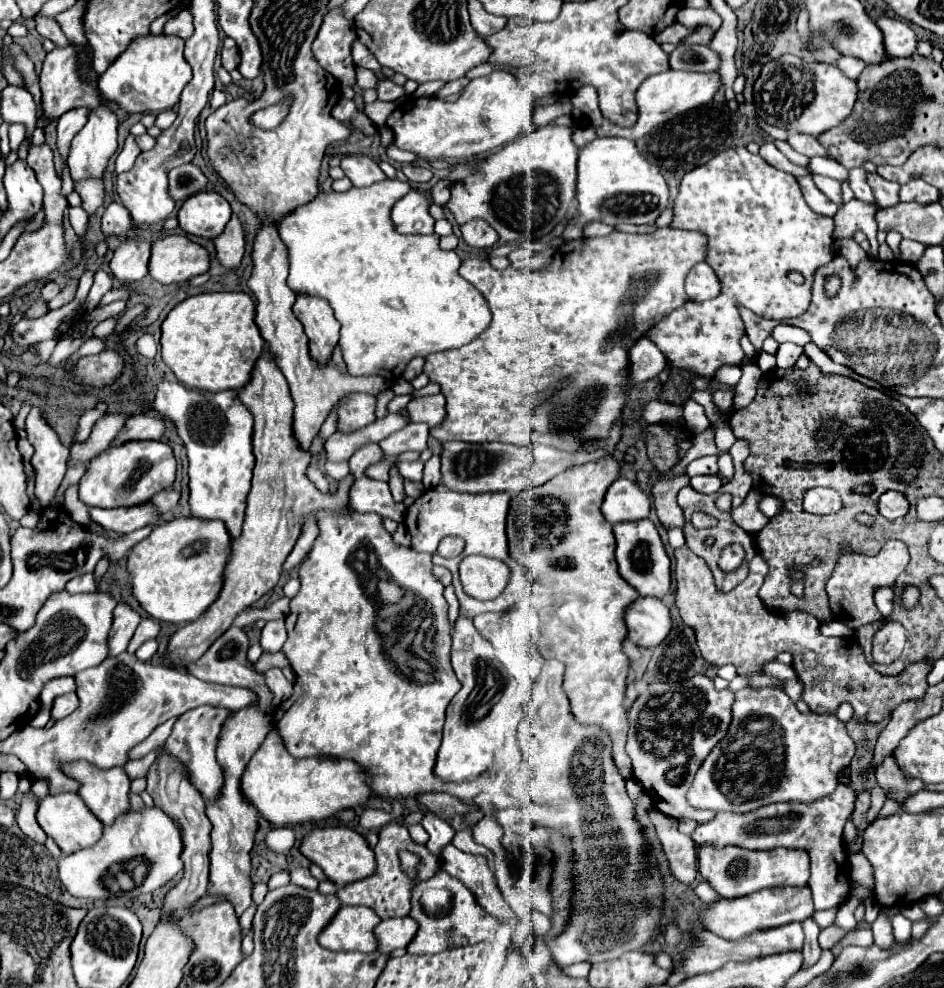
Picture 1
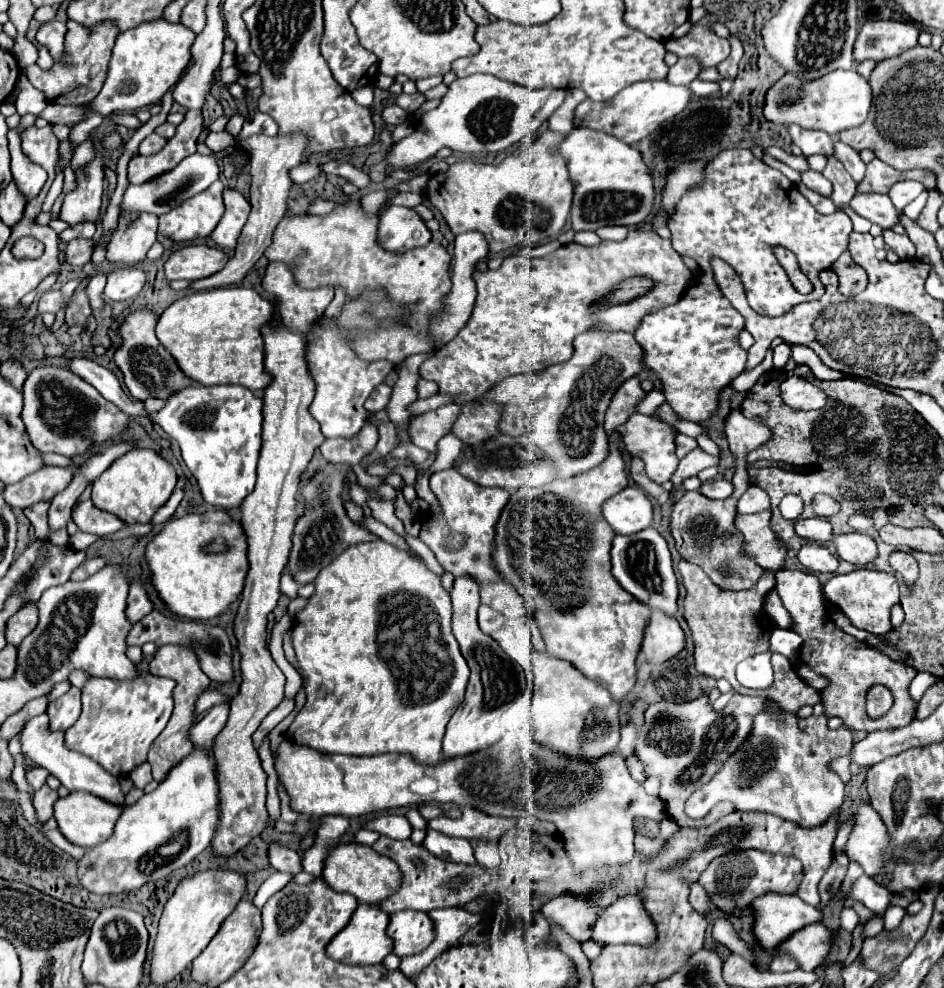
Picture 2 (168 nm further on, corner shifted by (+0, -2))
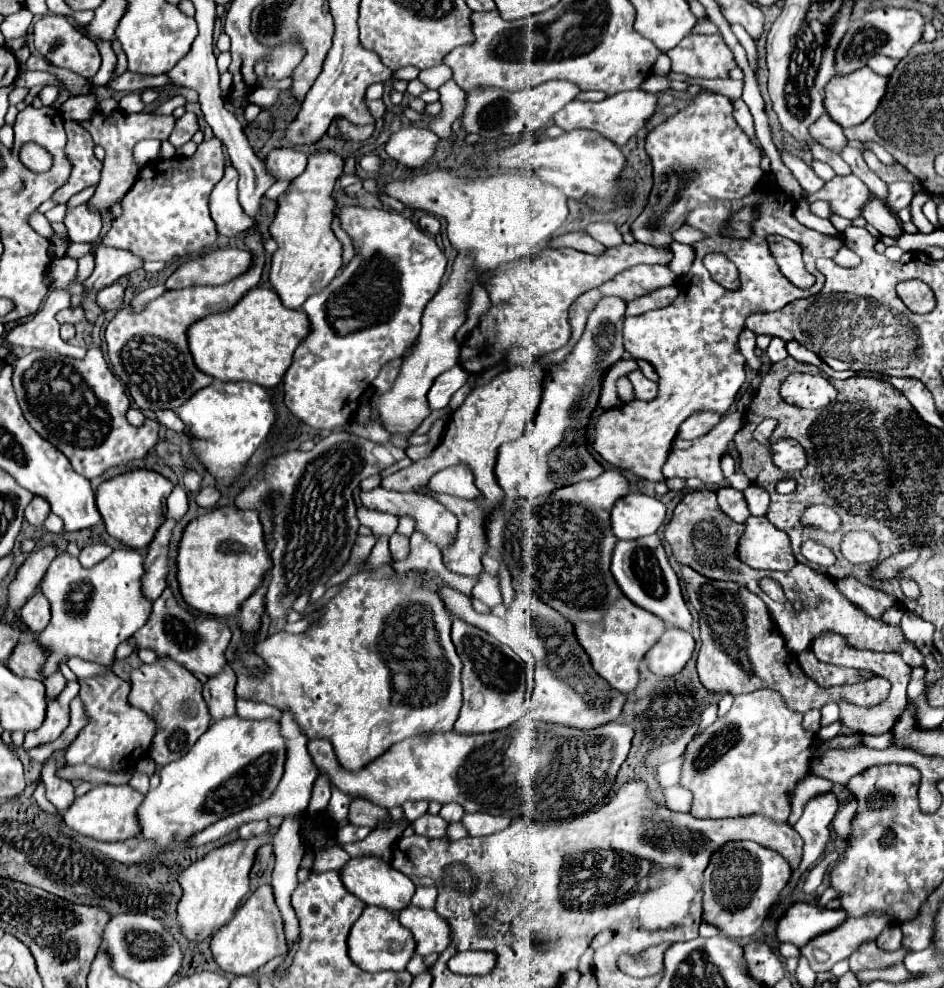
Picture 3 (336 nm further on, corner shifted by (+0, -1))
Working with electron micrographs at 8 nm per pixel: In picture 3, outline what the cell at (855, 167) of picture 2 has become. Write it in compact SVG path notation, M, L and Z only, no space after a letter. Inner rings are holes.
M824 113L812 127L810 127L810 135L824 147L828 147L830 151L838 153L840 149L844 149L848 145L848 139L844 137L840 125L832 123L830 117Z

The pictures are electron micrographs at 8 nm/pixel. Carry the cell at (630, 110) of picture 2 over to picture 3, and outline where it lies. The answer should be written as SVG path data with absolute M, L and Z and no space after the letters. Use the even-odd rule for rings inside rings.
M634 89L634 91L620 91L620 93L612 95L612 97L606 97L600 103L572 101L554 115L554 121L564 131L594 129L594 131L602 133L606 139L614 141L618 147L622 147L622 145L628 143L630 137L634 137L638 133L638 129L642 129L646 125L646 121L656 113L656 109L658 109L658 97L654 93Z

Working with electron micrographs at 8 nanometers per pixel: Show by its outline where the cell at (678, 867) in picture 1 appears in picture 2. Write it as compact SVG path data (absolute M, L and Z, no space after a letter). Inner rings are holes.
M694 882L694 884L690 886L690 904L692 904L702 916L708 914L708 894L704 892L704 888L700 888L698 882Z

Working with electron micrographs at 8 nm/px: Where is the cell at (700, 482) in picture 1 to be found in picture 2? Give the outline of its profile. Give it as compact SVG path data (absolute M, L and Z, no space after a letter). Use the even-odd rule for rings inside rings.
M710 480L710 482L704 482L700 492L708 498L718 498L718 500L724 500L732 494L734 486L728 482L728 480Z

